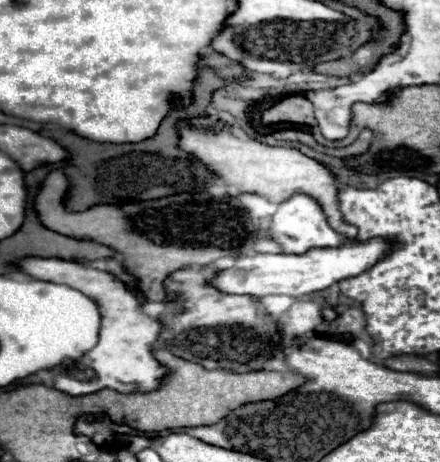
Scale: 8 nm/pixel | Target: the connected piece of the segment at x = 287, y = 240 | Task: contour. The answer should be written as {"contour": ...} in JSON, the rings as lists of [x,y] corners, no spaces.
{"contour":[[[292,195],[290,199],[278,205],[268,235],[282,247],[284,253],[306,253],[306,249],[312,247],[324,249],[324,247],[340,247],[344,243],[344,237],[338,235],[334,229],[330,229],[326,215],[322,213],[322,209],[318,209],[318,203],[306,195]]]}

